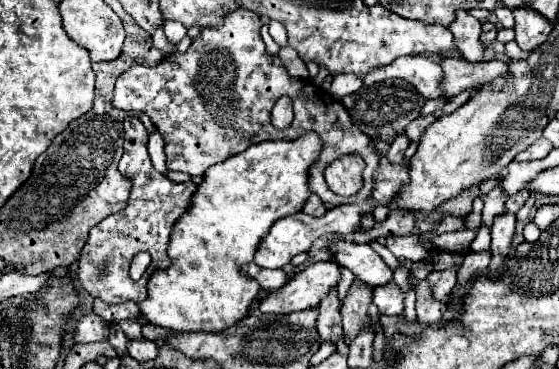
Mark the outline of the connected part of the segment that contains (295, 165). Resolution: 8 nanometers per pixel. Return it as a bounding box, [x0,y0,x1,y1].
[138,132,322,332]

